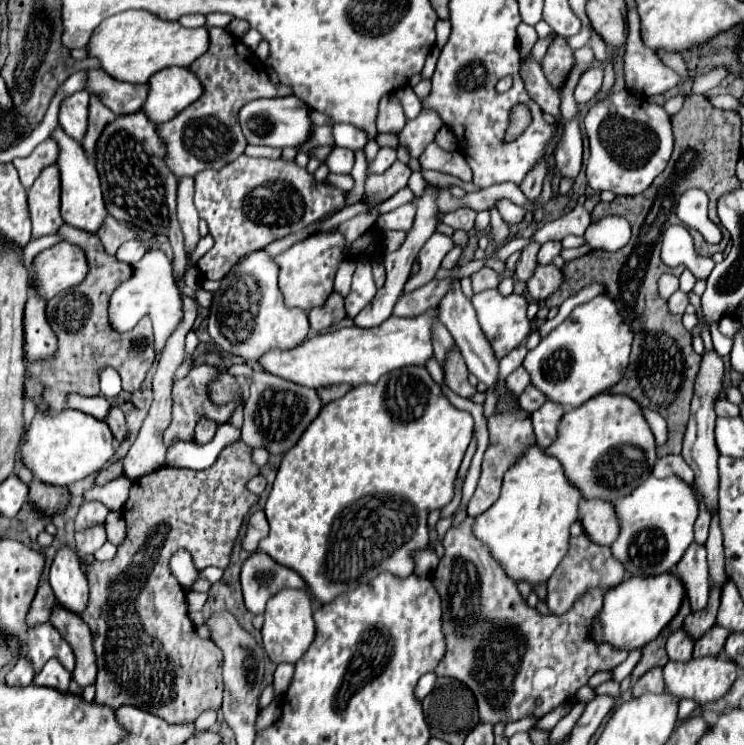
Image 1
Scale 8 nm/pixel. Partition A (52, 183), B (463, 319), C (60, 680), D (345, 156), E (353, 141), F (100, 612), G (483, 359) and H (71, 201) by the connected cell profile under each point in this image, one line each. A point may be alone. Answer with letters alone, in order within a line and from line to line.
A
B G
C
D
E
F
H

